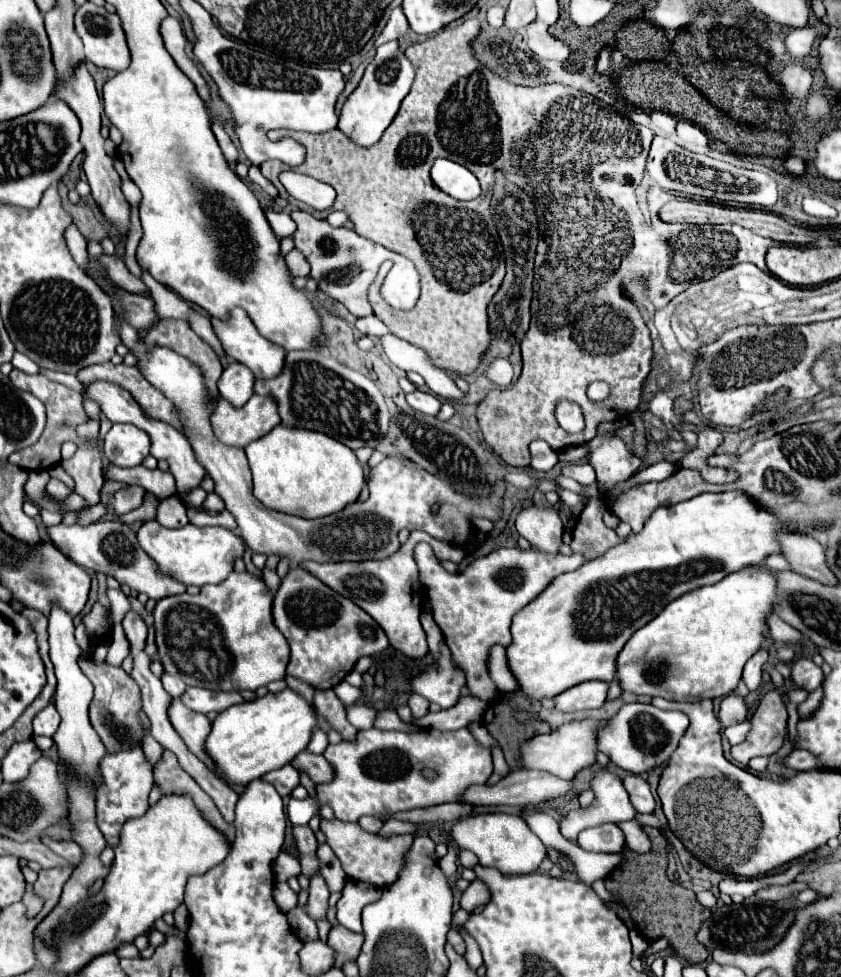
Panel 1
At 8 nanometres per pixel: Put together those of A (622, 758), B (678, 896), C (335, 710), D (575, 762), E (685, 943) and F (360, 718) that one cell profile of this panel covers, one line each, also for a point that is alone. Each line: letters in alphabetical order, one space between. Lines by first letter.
A
B E
C
D
F

